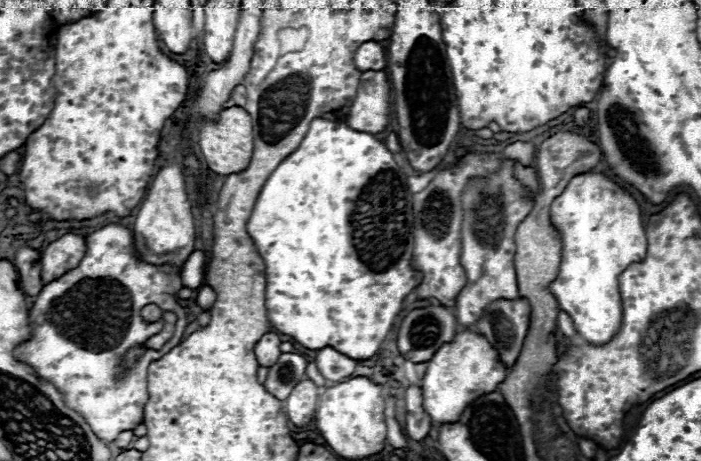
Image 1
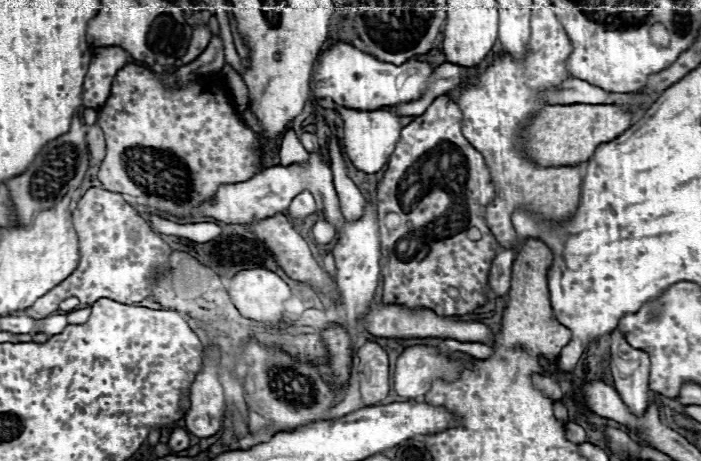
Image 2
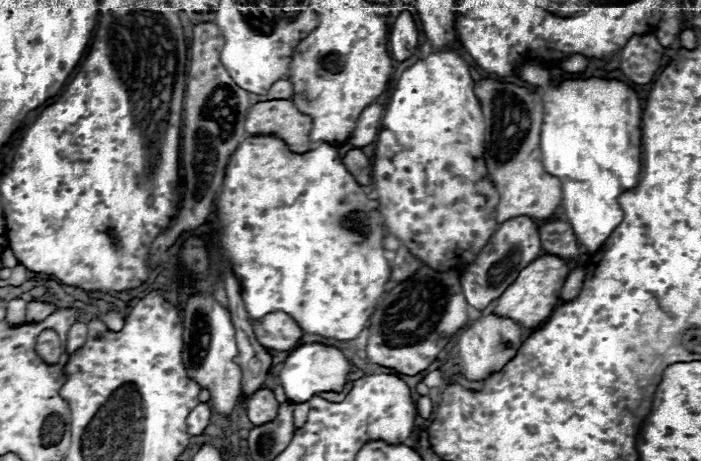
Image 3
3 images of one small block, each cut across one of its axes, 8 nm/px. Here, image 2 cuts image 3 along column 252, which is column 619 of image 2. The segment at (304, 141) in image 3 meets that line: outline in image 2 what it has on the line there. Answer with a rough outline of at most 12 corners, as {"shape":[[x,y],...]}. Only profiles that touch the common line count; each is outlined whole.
{"shape":[[616,104],[546,106],[526,130],[540,166],[592,158],[632,126]]}

